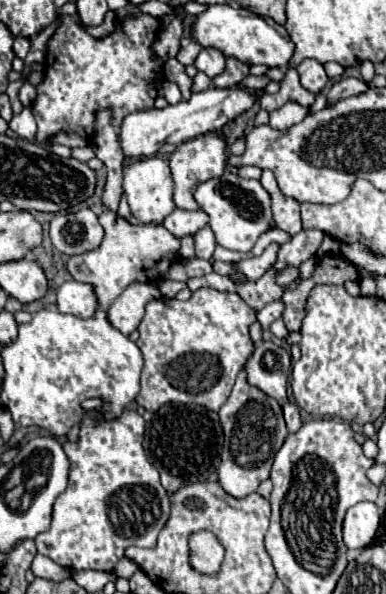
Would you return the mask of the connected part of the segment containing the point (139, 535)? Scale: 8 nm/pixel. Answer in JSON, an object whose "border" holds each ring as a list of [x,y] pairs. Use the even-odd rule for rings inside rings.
{"border":[[[126,410],[126,414],[122,414],[122,418],[118,418],[118,422],[106,422],[106,426],[102,426],[102,430],[90,430],[90,426],[94,426],[92,422],[86,422],[86,426],[80,428],[80,442],[64,442],[64,452],[70,460],[70,474],[68,474],[68,488],[64,490],[64,494],[60,494],[54,502],[54,512],[52,512],[52,524],[46,532],[36,536],[36,546],[38,552],[48,556],[50,560],[54,560],[56,564],[68,568],[68,570],[102,570],[102,572],[112,572],[118,564],[118,560],[124,556],[124,550],[128,546],[140,546],[140,548],[154,548],[156,546],[156,538],[158,532],[162,530],[162,526],[166,524],[168,516],[170,516],[170,502],[168,502],[168,492],[162,488],[160,484],[160,474],[158,470],[146,460],[144,448],[142,448],[142,440],[144,440],[144,418],[136,412],[136,410]]]}

